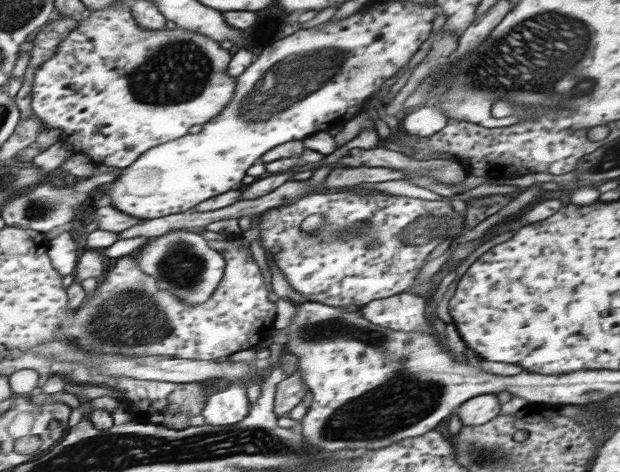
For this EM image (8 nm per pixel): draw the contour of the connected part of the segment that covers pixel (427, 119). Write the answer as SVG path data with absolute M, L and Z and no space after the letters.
M421 107L408 110L400 117L400 129L409 135L429 137L445 127L445 113L441 107Z

